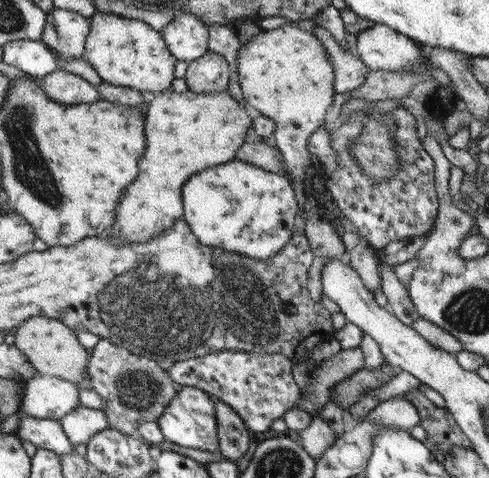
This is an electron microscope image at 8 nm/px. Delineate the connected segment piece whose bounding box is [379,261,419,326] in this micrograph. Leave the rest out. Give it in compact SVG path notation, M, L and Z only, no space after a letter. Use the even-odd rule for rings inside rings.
M382 261L379 262L379 273L381 273L380 289L385 295L390 313L403 324L411 326L411 322L419 316L413 308L406 287L395 278L393 269Z

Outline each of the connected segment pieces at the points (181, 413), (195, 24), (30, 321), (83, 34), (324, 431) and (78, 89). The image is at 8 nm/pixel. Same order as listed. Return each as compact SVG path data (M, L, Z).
M191 386L179 387L176 396L156 421L165 441L180 447L215 453L218 451L214 405L209 395Z
M175 14L160 33L164 46L175 60L190 62L207 51L208 27L193 14Z
M31 317L21 321L12 332L12 344L27 358L37 375L63 378L75 386L82 382L81 378L85 376L88 361L87 351L77 340L73 329L49 317Z
M54 8L46 13L45 18L40 41L57 55L57 64L63 63L63 59L83 55L84 41L89 33L89 17Z
M315 416L295 435L295 438L313 460L316 460L327 448L330 448L336 439L329 424Z
M60 68L42 77L40 86L49 100L65 106L92 103L101 98L95 86Z

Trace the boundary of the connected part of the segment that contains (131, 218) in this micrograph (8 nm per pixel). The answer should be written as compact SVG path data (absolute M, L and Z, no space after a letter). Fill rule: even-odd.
M185 89L183 92L173 92L171 90L161 91L150 95L149 99L146 100L146 105L143 108L143 111L143 136L145 137L145 150L143 150L143 154L141 154L141 156L139 156L139 160L137 160L137 178L135 178L135 181L125 190L125 192L123 192L123 196L121 196L119 204L115 206L115 222L111 224L111 226L116 226L118 231L117 233L110 234L109 237L111 237L111 239L117 239L119 243L145 243L147 239L157 237L157 233L161 233L165 231L165 229L169 229L171 224L175 223L175 219L182 216L182 200L180 192L183 184L188 180L188 177L211 166L217 166L225 162L232 161L234 159L233 156L235 156L235 152L237 152L238 148L244 143L243 139L245 137L245 132L247 132L247 129L252 126L253 117L253 112L248 107L239 105L239 101L237 101L237 99L233 99L227 90L219 91L217 93L195 93L193 91L189 91L188 89Z

